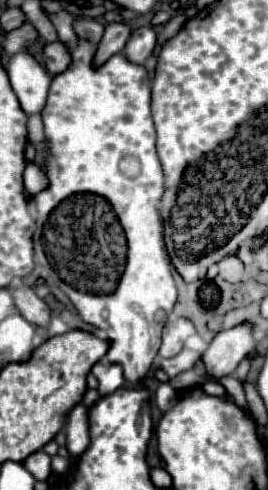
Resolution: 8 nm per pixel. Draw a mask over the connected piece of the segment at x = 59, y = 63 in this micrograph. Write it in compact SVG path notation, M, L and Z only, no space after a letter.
M61 42L47 44L45 52L43 52L43 58L45 58L45 68L47 68L47 72L51 76L65 72L69 68L69 64L71 64L71 54Z

